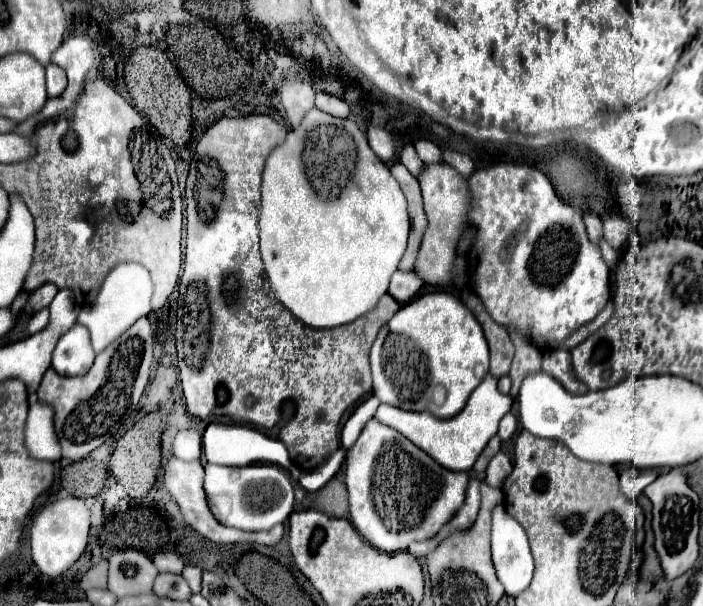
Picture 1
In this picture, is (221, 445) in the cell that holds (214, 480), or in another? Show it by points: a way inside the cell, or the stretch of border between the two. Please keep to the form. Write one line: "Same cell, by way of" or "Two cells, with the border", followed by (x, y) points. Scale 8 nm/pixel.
Two cells, with the border (204, 462), (233, 467), (242, 467), (257, 463), (270, 463), (277, 464), (278, 466), (287, 469)

